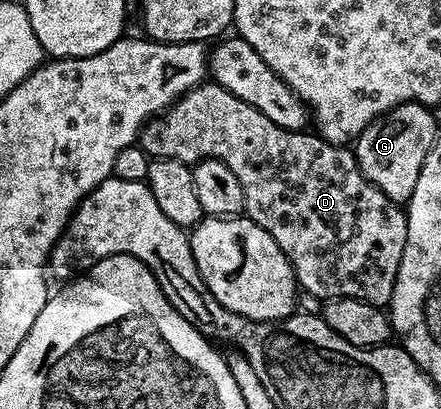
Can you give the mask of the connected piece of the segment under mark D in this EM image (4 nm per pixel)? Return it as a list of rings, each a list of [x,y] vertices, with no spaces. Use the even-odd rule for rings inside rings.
[[[207,80],[202,84],[193,87],[187,94],[182,94],[175,101],[175,105],[169,110],[164,110],[161,114],[156,114],[154,118],[148,118],[147,123],[143,125],[143,129],[139,132],[137,144],[147,153],[148,159],[153,158],[172,158],[173,160],[181,160],[188,164],[196,162],[204,162],[207,158],[216,158],[225,164],[229,164],[233,176],[237,176],[238,182],[241,184],[241,192],[245,192],[245,214],[246,217],[254,220],[258,226],[265,228],[273,236],[273,240],[281,248],[281,252],[285,252],[285,256],[291,261],[291,267],[295,273],[295,281],[300,287],[303,286],[318,300],[330,300],[332,298],[352,298],[353,300],[361,300],[368,302],[380,308],[386,307],[391,300],[391,293],[395,287],[397,280],[397,268],[401,264],[401,256],[405,252],[405,240],[407,239],[407,215],[396,203],[389,200],[389,196],[385,196],[385,192],[381,192],[381,188],[377,188],[367,177],[361,172],[361,168],[357,164],[354,153],[346,145],[326,142],[325,139],[319,137],[318,133],[311,132],[307,134],[303,130],[286,130],[277,124],[273,124],[273,120],[269,120],[269,116],[265,116],[261,112],[257,112],[257,108],[253,108],[249,104],[245,104],[245,100],[237,100],[237,96],[233,96],[225,88],[216,86],[214,81]],[[271,170],[291,170],[291,175],[284,180],[283,186],[279,186],[275,190],[275,203],[271,206]]]

